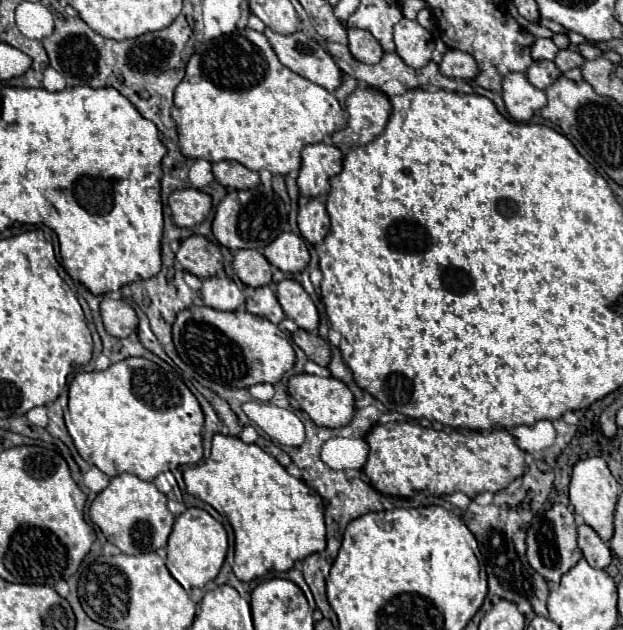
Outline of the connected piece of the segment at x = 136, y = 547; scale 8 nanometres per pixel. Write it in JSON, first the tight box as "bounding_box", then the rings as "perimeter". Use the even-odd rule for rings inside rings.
{"bounding_box":[89,473,175,555],"perimeter":[[[133,473],[113,477],[107,489],[93,499],[89,517],[103,531],[107,541],[127,555],[141,555],[165,547],[175,523],[173,513],[167,509],[167,497],[151,481],[143,481]]]}

